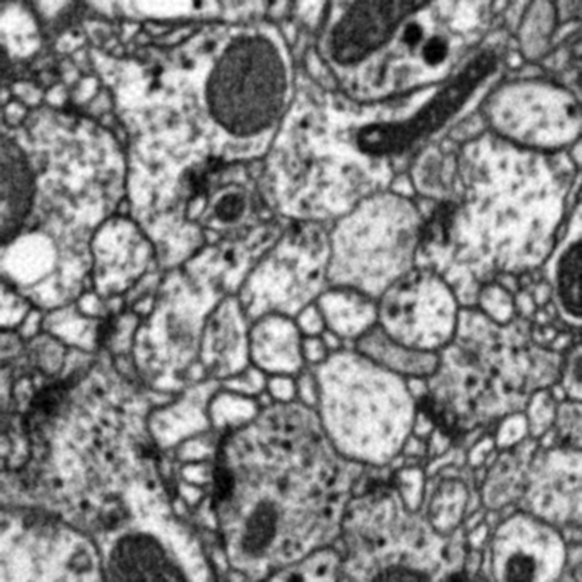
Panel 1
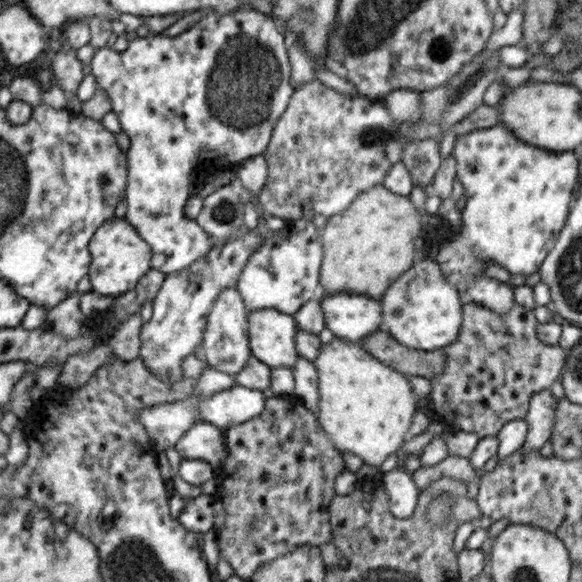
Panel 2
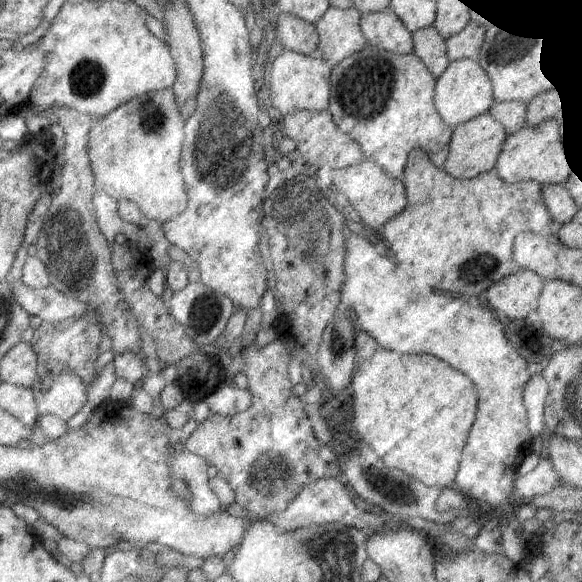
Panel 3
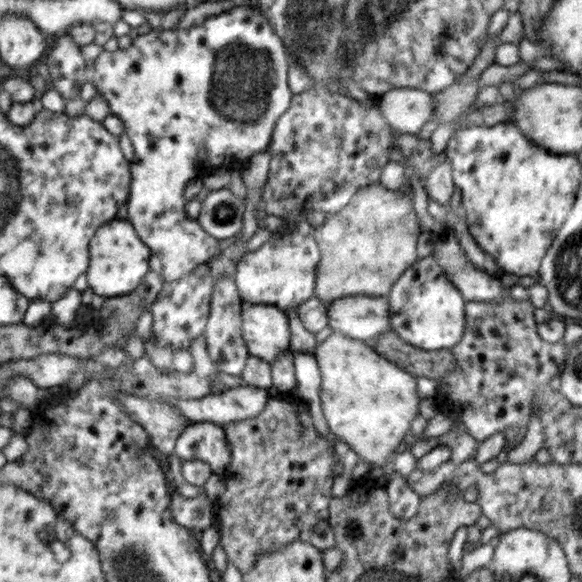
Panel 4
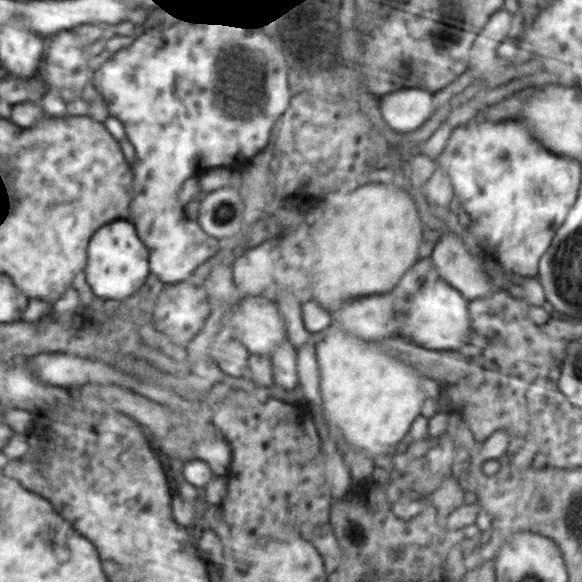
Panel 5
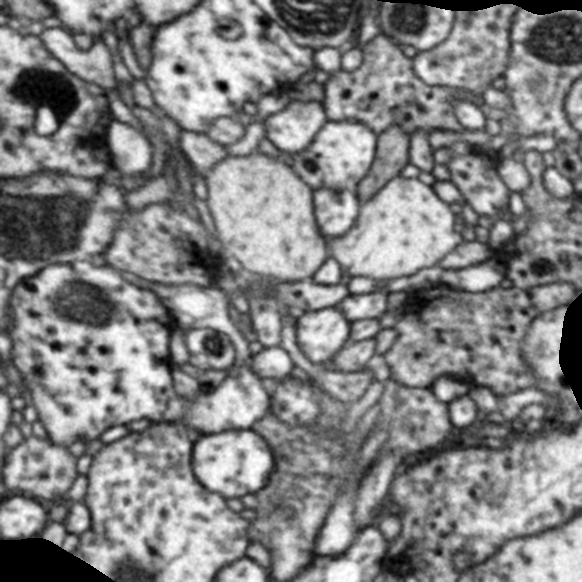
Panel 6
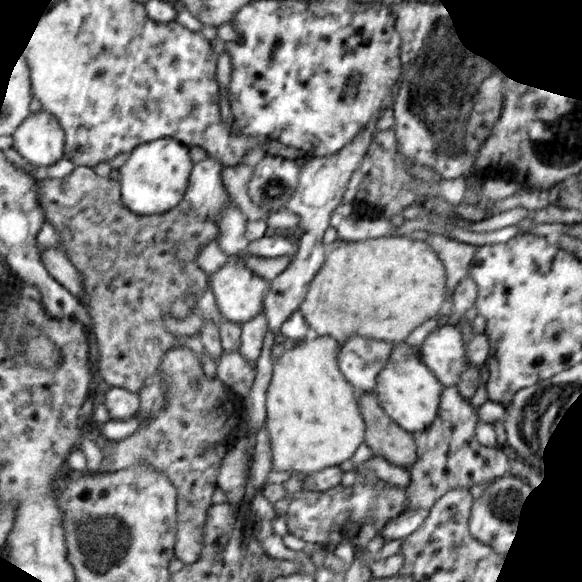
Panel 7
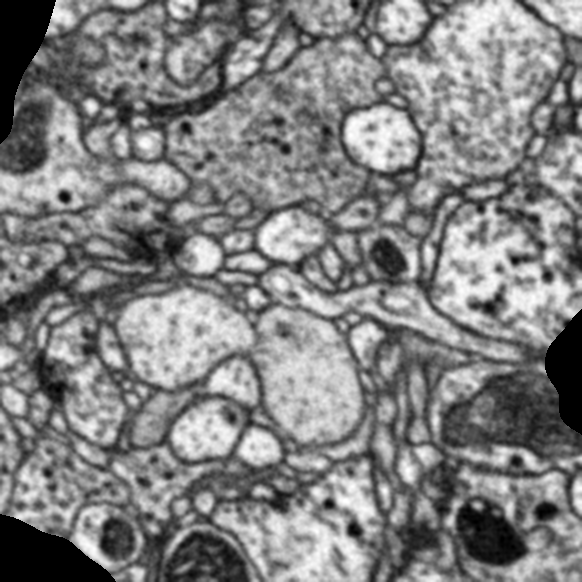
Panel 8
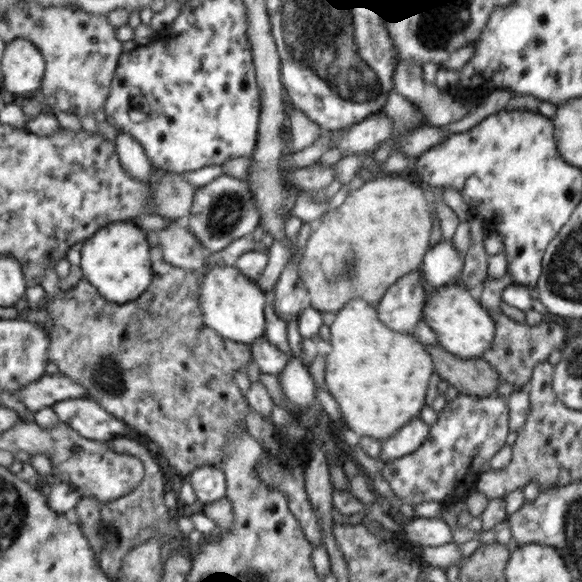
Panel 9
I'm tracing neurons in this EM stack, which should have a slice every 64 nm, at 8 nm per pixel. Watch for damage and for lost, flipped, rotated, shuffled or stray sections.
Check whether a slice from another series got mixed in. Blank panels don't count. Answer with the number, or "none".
3

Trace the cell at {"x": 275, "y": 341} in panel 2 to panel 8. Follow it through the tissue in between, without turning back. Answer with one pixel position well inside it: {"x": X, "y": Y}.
{"x": 287, "y": 236}

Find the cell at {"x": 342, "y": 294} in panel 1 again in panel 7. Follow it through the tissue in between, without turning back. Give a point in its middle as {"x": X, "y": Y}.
{"x": 361, "y": 360}

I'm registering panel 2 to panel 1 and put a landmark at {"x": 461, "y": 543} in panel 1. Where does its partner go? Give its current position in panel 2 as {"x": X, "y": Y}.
{"x": 456, "y": 547}

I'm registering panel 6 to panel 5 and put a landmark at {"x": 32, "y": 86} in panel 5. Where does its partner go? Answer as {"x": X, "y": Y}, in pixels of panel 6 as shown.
{"x": 51, "y": 510}

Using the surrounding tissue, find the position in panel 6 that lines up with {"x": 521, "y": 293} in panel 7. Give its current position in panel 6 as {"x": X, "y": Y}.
{"x": 206, "y": 74}

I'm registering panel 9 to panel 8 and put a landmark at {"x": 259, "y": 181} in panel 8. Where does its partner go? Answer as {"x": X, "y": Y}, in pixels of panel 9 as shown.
{"x": 200, "y": 361}

